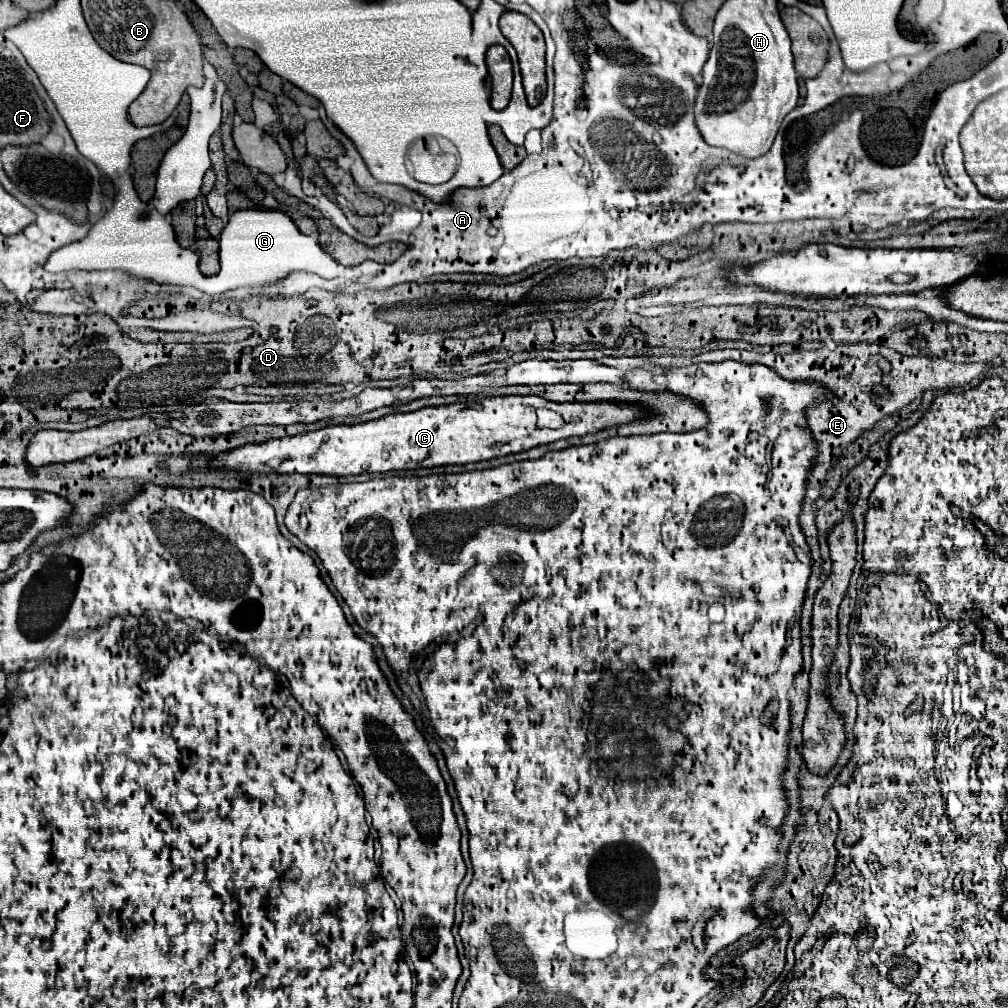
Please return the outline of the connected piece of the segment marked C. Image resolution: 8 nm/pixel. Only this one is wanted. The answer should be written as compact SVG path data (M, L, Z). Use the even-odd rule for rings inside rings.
M504 396L504 398L486 398L480 402L454 402L446 406L424 406L414 412L404 414L388 414L378 420L352 424L352 426L324 426L314 432L304 432L296 436L284 436L284 438L272 438L260 444L244 444L234 450L222 452L218 456L208 454L170 454L164 458L162 466L178 476L188 476L192 472L210 474L210 472L222 472L222 474L328 474L328 476L354 476L354 474L366 474L366 472L394 472L394 470L416 470L416 468L436 468L446 464L470 464L470 462L482 462L492 460L508 454L526 452L530 448L550 444L556 440L568 440L574 436L586 436L596 434L600 430L606 430L610 426L622 426L636 420L650 418L652 412L646 410L640 404L628 404L628 402L550 402L540 396ZM538 408L554 410L564 418L562 428L540 428L538 426Z

